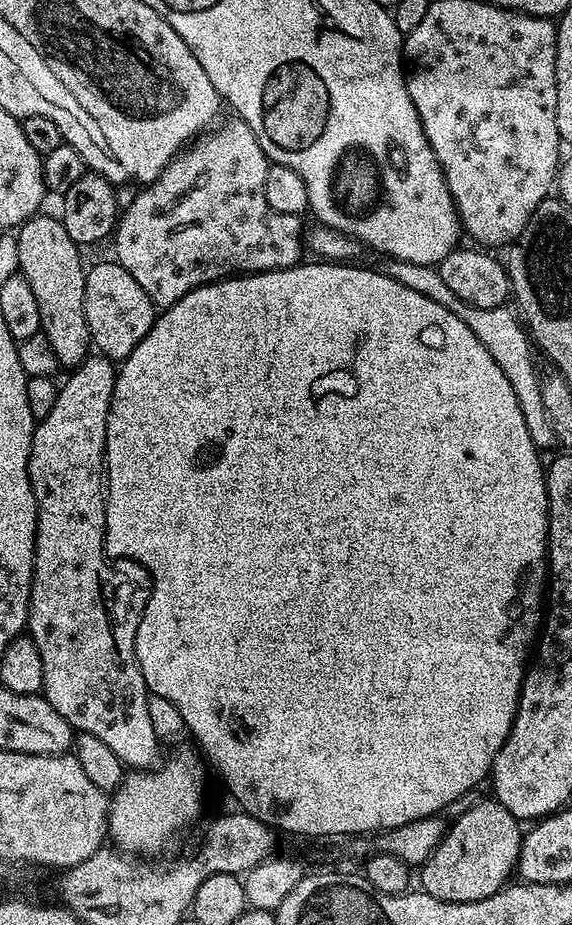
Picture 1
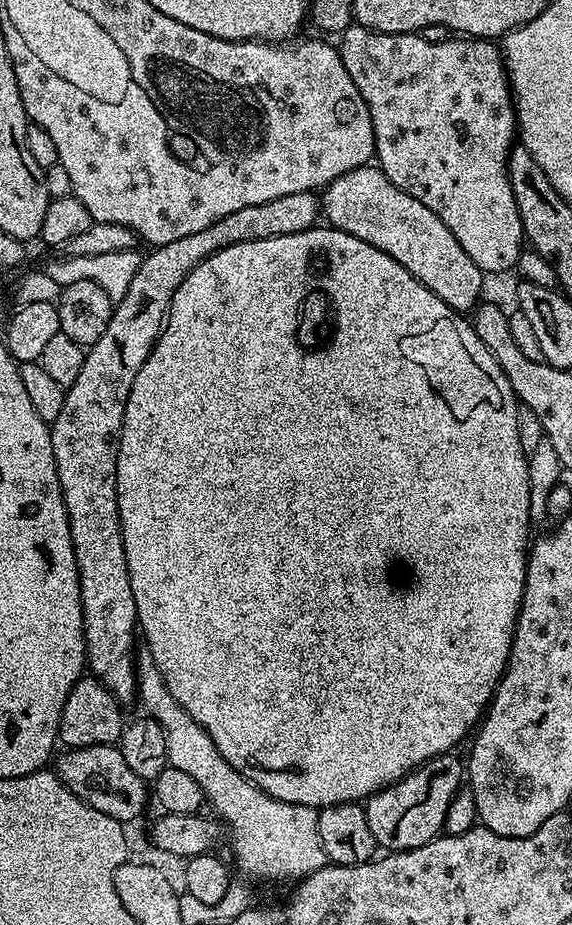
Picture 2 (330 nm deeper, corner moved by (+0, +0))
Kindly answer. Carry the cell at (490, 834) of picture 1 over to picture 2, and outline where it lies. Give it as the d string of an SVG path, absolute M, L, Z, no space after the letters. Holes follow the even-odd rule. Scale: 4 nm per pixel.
M456 754L433 756L396 783L367 797L364 804L366 822L370 822L370 834L374 834L381 849L389 853L409 852L418 846L426 846L426 842L435 840L445 831L448 807L466 776L461 757L459 760L452 755Z

